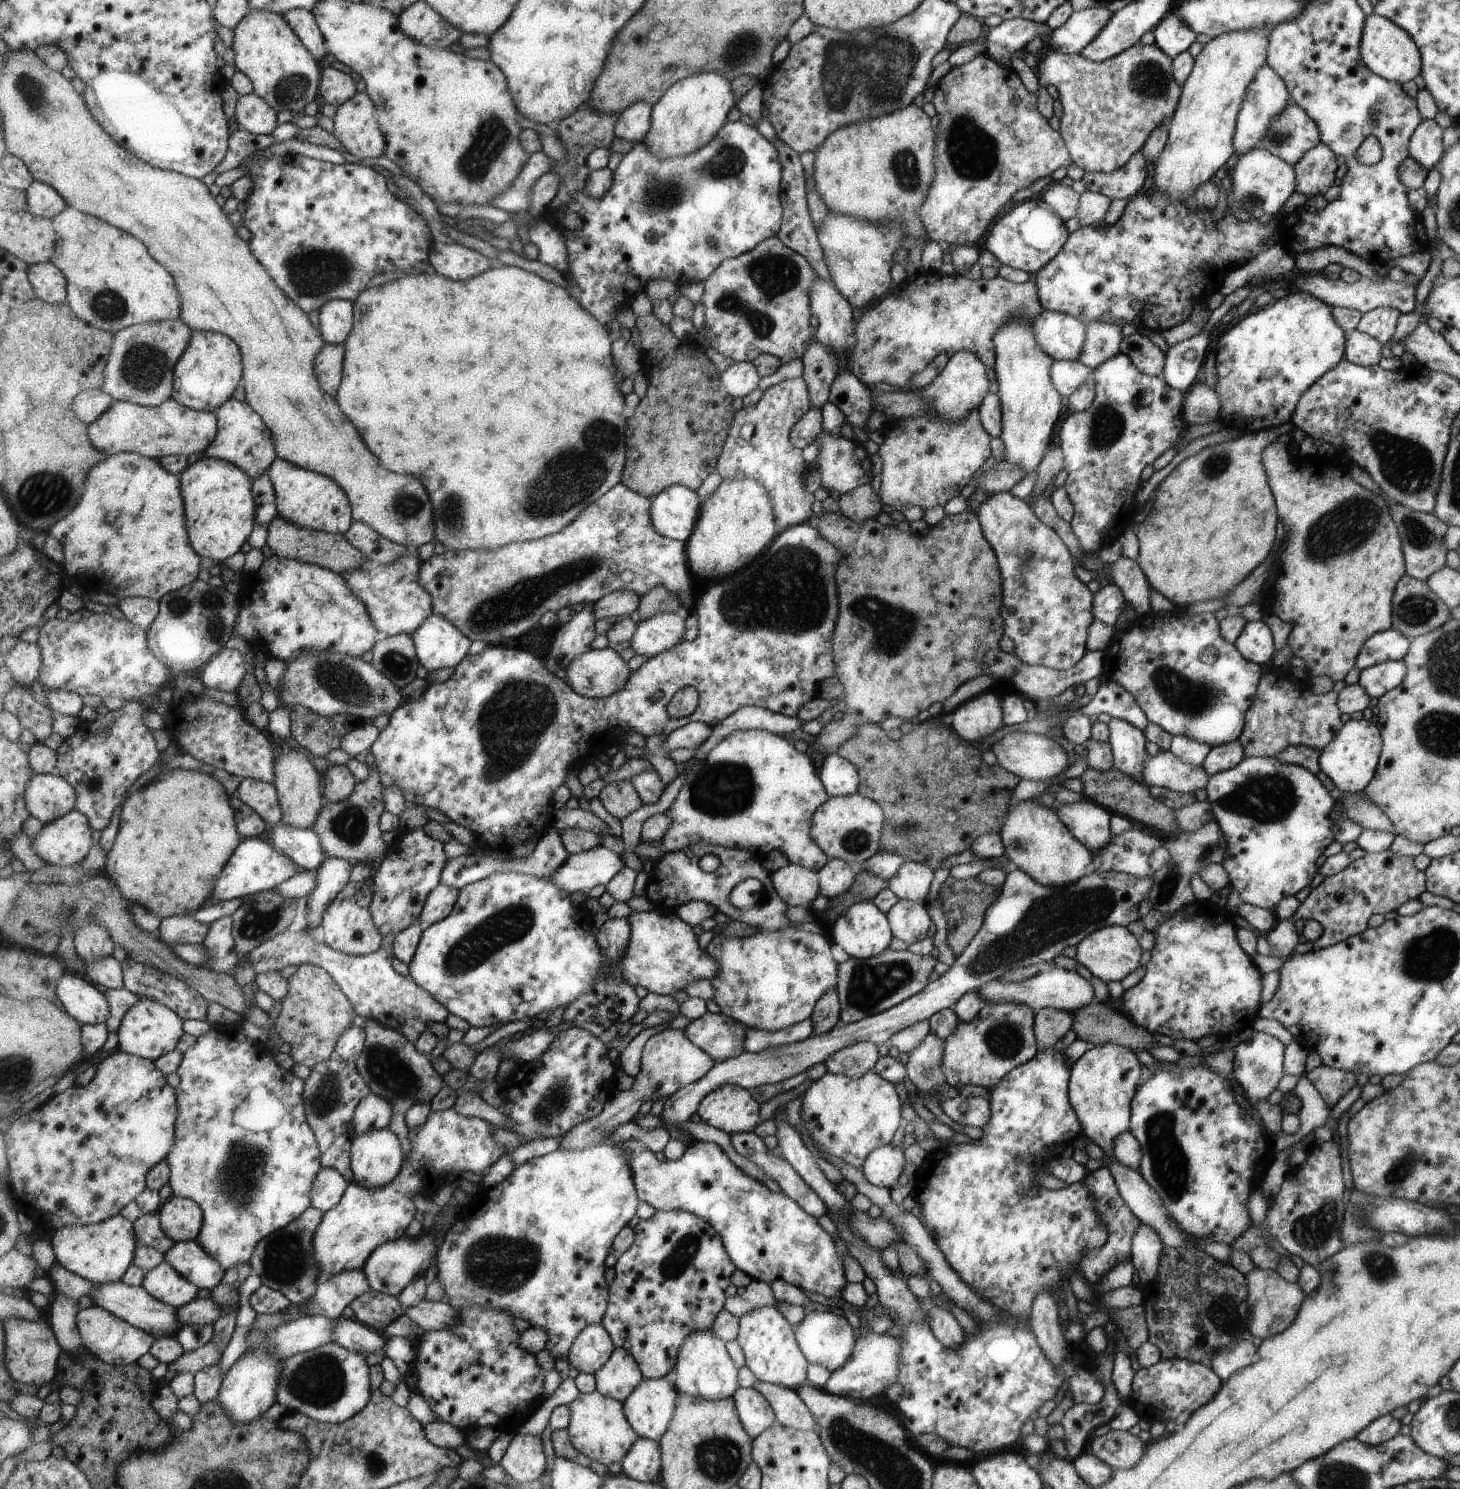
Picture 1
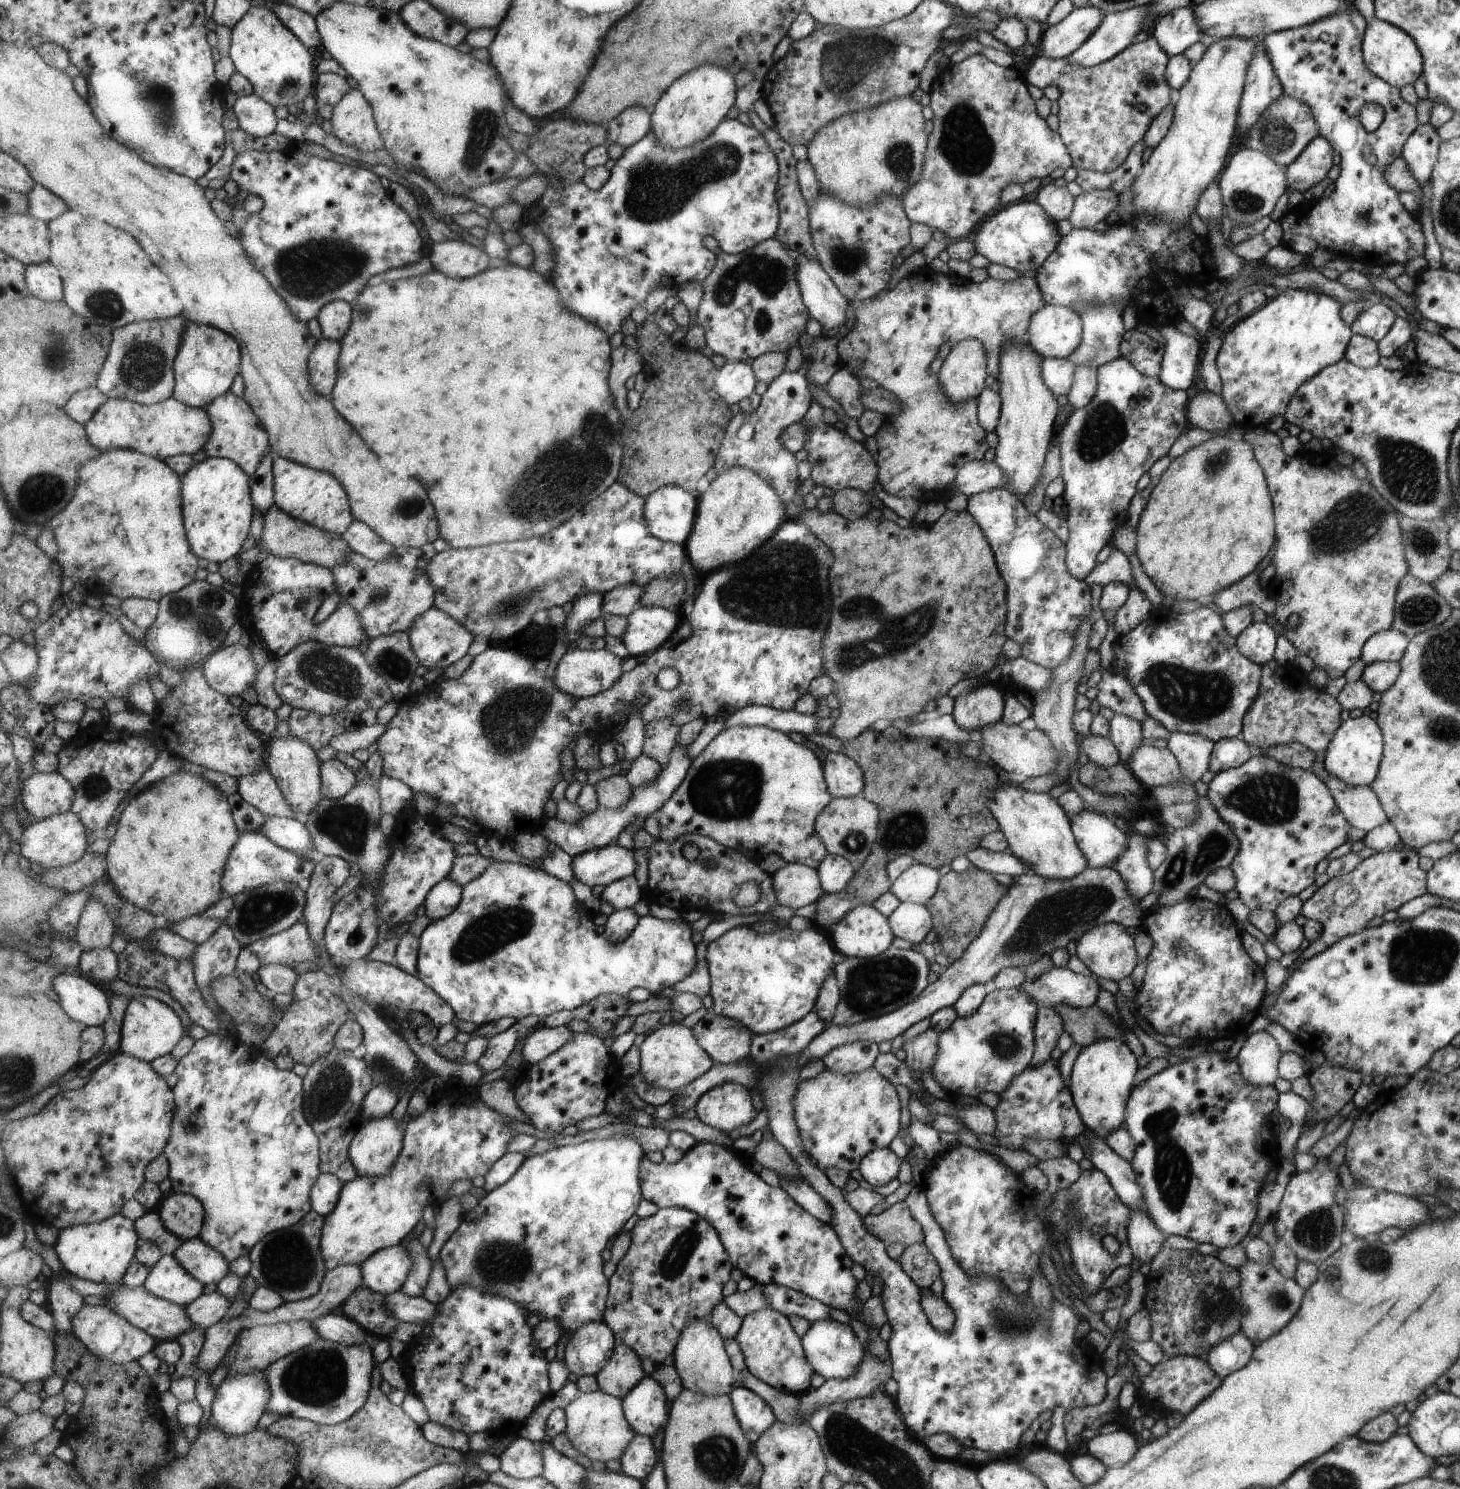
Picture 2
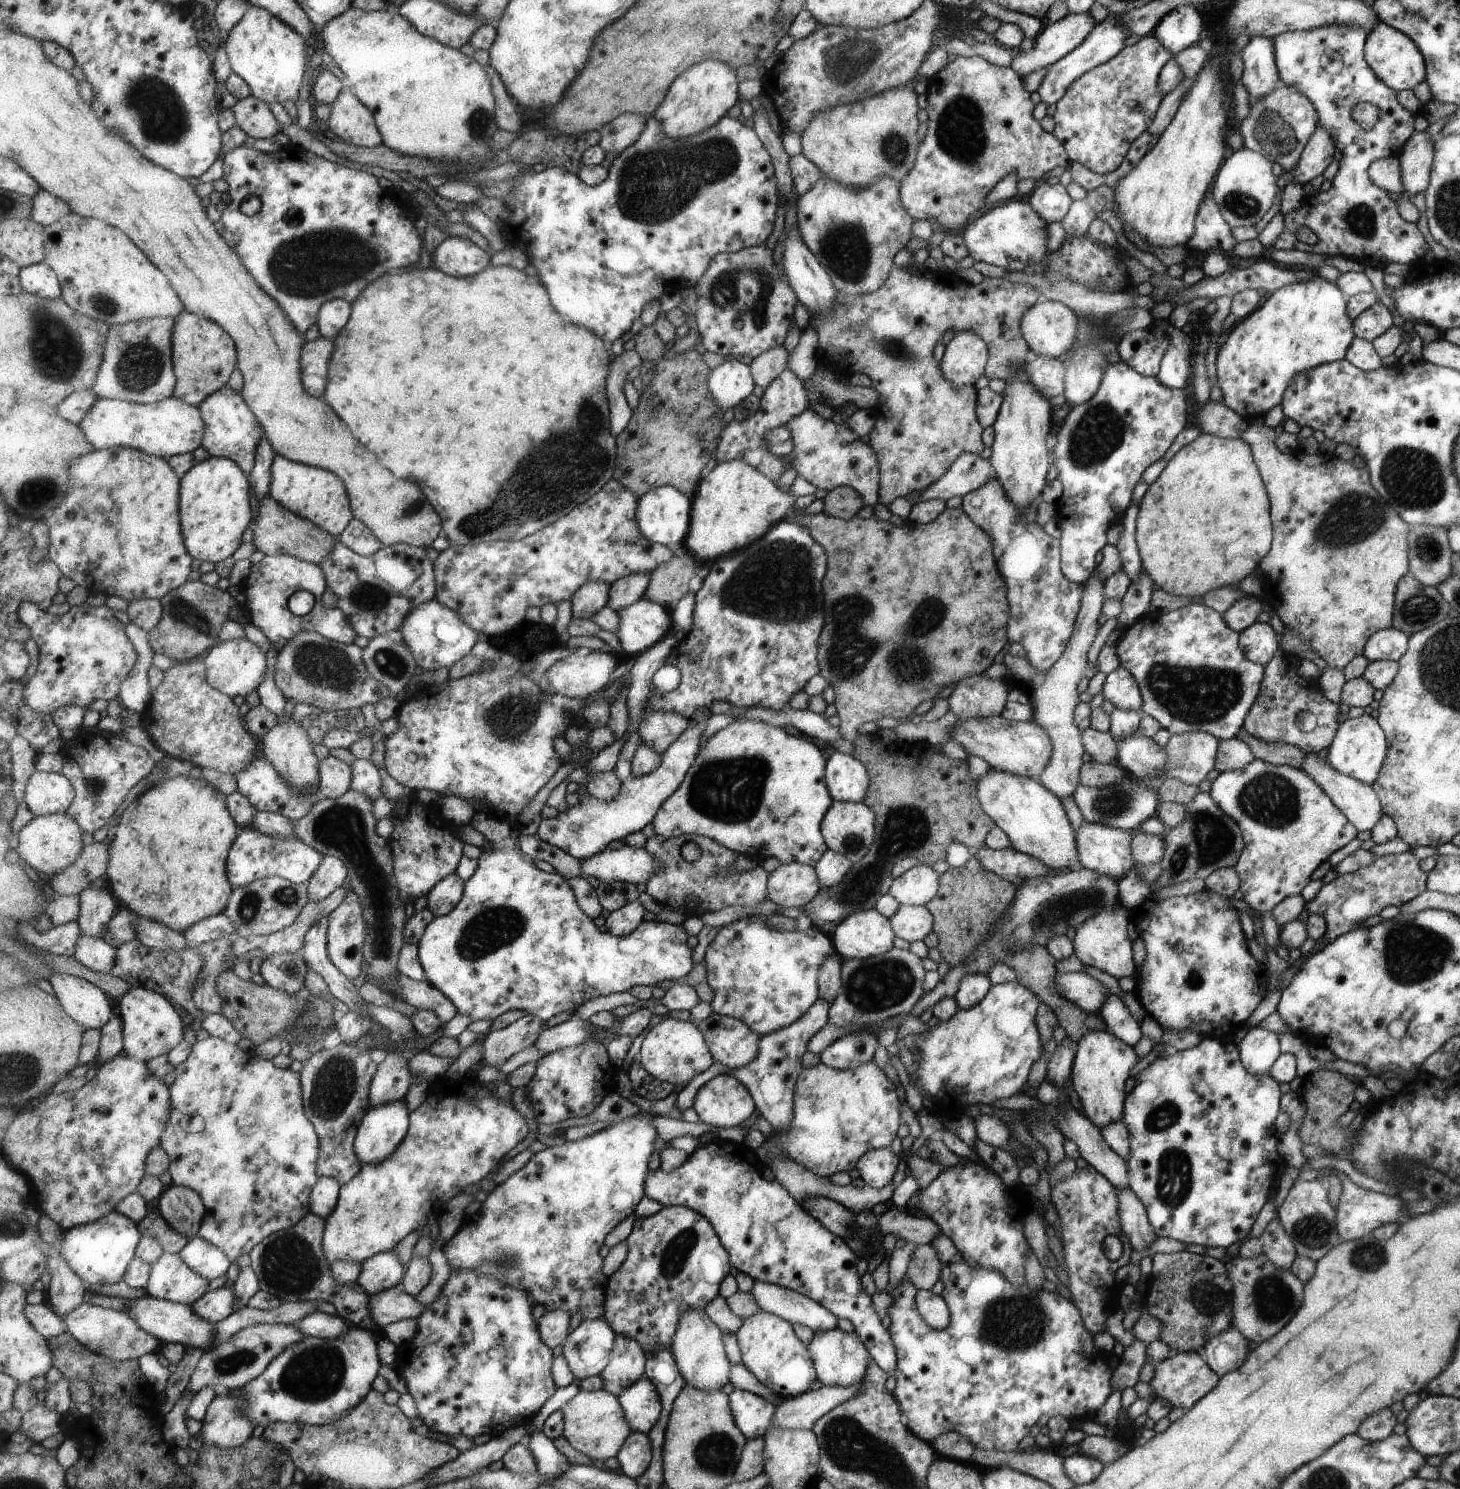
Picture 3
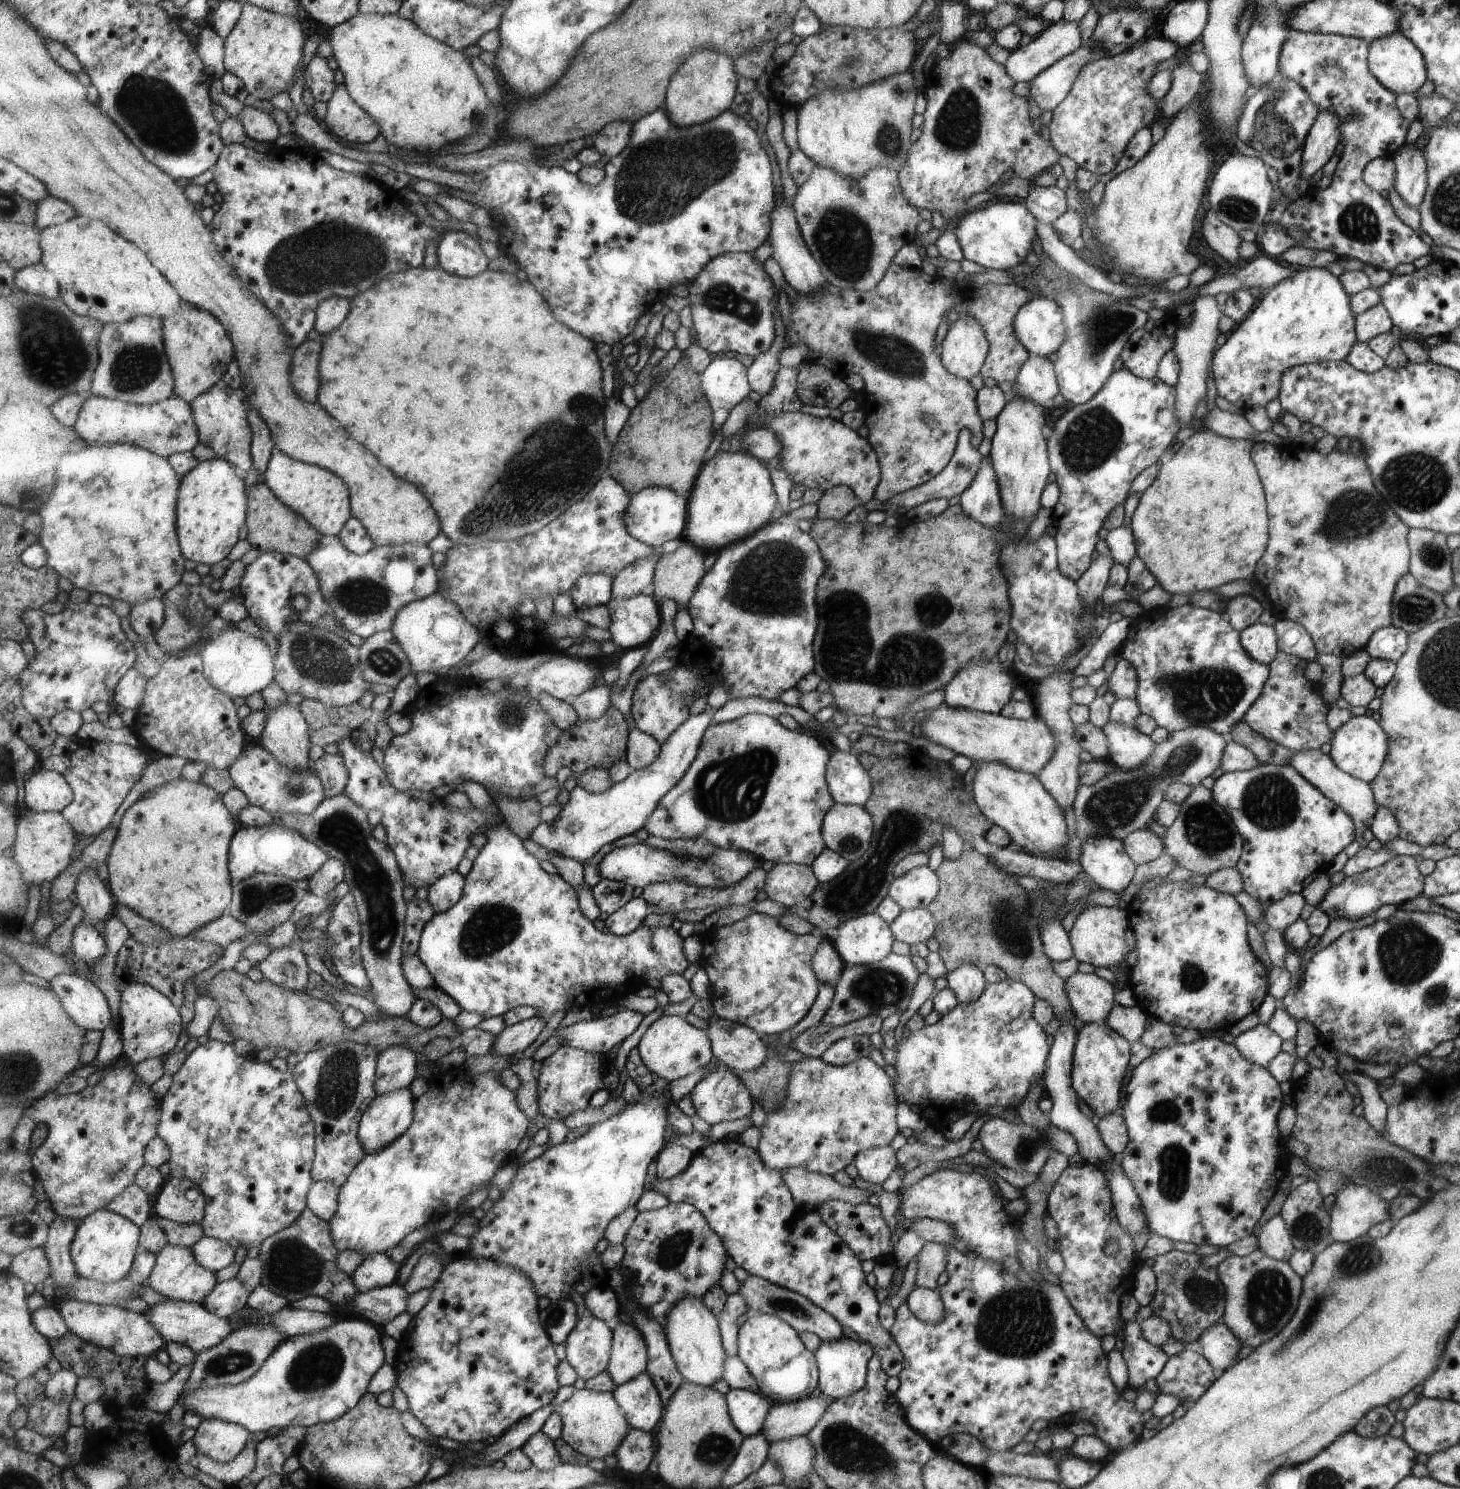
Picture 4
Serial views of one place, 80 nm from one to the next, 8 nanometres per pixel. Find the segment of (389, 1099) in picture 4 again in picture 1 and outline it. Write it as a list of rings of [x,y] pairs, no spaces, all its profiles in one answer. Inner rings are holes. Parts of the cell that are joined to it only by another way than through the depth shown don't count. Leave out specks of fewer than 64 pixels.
[[[389,1128],[371,1130],[354,1138],[351,1148],[354,1182],[367,1188],[387,1186],[403,1170],[401,1142]]]

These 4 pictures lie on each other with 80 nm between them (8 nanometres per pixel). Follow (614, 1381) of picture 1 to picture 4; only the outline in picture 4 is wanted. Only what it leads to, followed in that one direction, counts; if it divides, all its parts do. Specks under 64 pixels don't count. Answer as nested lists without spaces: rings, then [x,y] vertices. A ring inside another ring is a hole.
[[[615,1320],[612,1325],[614,1341],[608,1371],[619,1386],[647,1371],[650,1357],[646,1337],[635,1324]]]

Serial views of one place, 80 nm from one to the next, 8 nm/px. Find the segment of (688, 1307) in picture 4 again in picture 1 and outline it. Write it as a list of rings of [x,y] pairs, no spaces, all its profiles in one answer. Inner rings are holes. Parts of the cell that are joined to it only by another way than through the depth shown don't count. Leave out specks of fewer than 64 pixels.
[[[693,1332],[683,1342],[677,1366],[675,1366],[675,1382],[680,1393],[692,1396],[703,1396],[707,1400],[722,1400],[734,1397],[739,1391],[739,1366],[731,1349],[730,1344],[725,1343],[715,1332]]]

